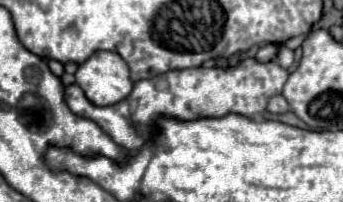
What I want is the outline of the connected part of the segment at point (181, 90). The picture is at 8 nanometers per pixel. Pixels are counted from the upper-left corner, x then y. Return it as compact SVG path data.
M244 59L240 65L230 69L194 67L142 79L134 83L134 89L126 99L106 107L90 103L76 83L64 87L64 101L74 115L94 121L106 135L114 139L114 143L126 147L138 145L138 141L142 141L142 133L146 133L146 137L154 133L156 125L150 125L150 117L154 117L154 113L170 113L170 117L222 117L222 113L242 113L246 117L262 115L268 99L282 93L288 75L290 73L276 61L258 63L256 59Z

